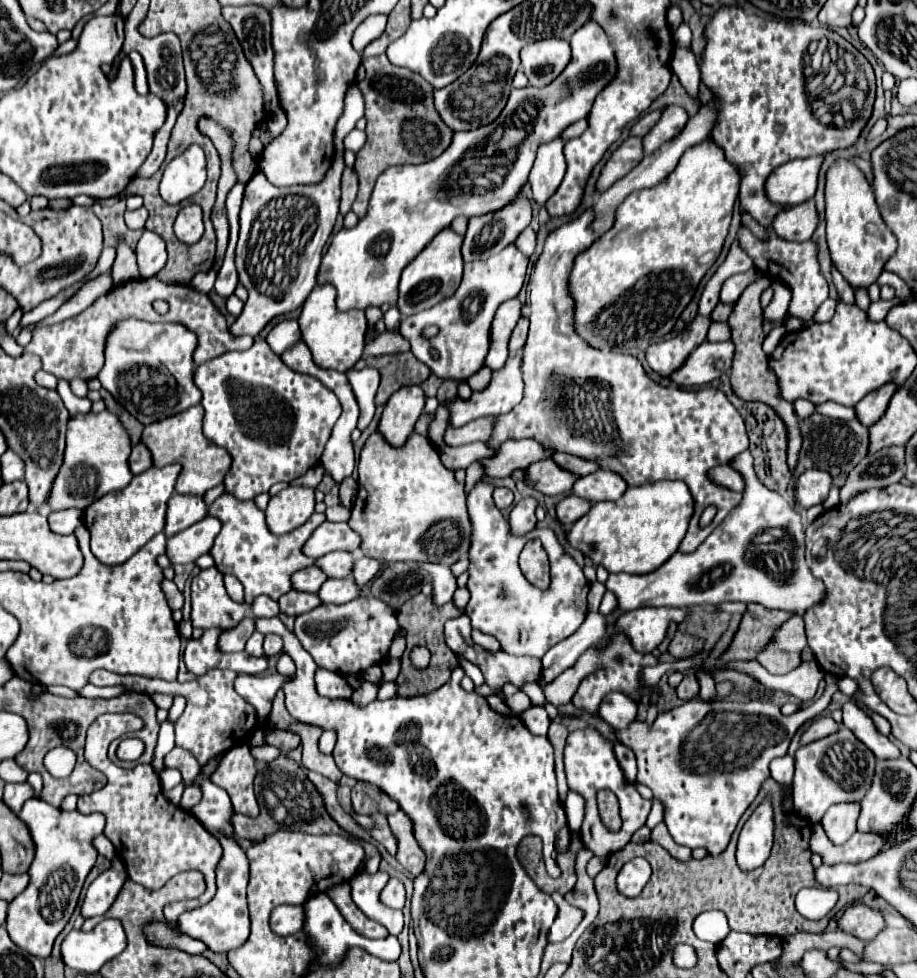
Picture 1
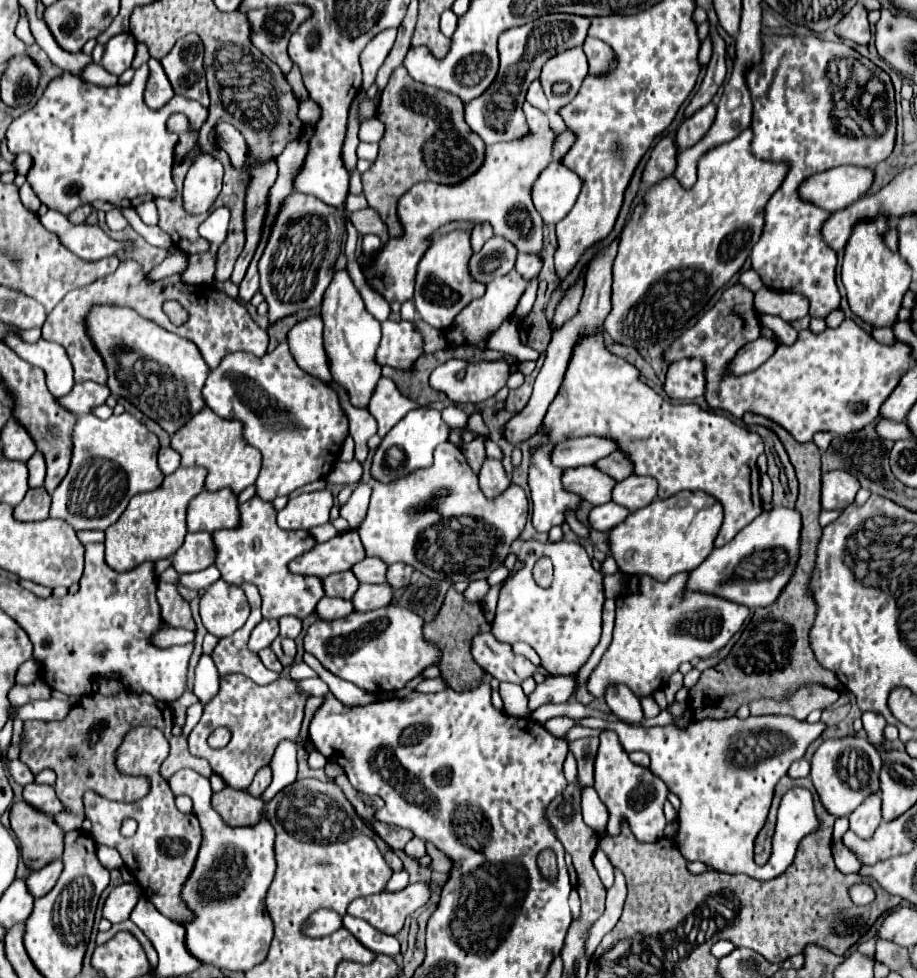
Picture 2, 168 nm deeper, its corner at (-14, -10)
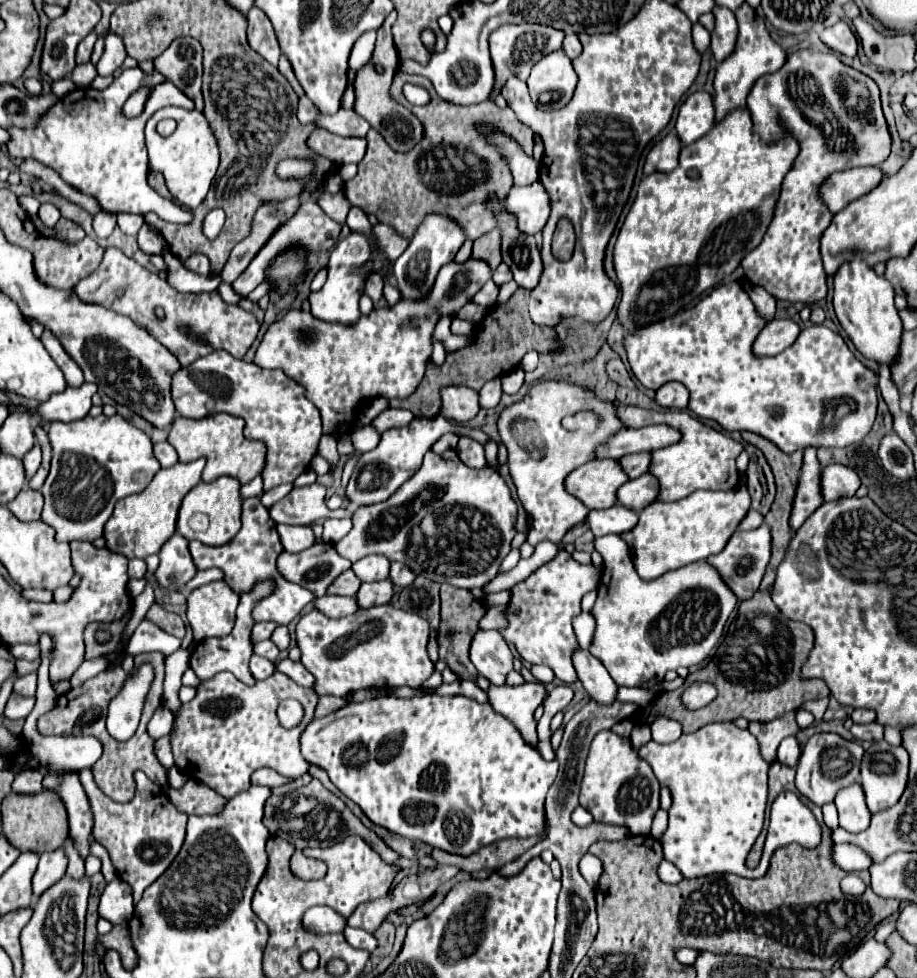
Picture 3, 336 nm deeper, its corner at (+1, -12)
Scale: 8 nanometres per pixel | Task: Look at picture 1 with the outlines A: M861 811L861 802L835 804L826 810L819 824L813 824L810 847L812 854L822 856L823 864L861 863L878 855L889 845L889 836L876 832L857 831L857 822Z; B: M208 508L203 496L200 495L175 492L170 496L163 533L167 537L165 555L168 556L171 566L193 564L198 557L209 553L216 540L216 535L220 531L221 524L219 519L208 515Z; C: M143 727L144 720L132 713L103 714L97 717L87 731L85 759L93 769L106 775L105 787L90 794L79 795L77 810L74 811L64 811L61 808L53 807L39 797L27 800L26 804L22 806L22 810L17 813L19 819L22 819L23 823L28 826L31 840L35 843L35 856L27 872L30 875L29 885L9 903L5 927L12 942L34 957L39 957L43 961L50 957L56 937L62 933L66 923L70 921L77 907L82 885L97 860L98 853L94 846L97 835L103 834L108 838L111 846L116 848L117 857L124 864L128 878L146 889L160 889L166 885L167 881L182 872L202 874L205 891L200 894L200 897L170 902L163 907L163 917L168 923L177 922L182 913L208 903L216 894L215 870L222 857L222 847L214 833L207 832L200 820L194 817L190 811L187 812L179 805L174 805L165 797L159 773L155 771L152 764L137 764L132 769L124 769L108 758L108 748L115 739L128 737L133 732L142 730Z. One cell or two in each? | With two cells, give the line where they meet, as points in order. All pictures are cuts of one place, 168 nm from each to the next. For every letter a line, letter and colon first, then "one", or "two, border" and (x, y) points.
A: two, border (820, 822), (825, 835), (833, 844), (843, 843), (856, 831)
B: two, border (207, 515), (187, 527), (167, 538)
C: two, border (76, 810), (83, 814), (91, 812), (101, 813), (106, 819), (103, 833)

